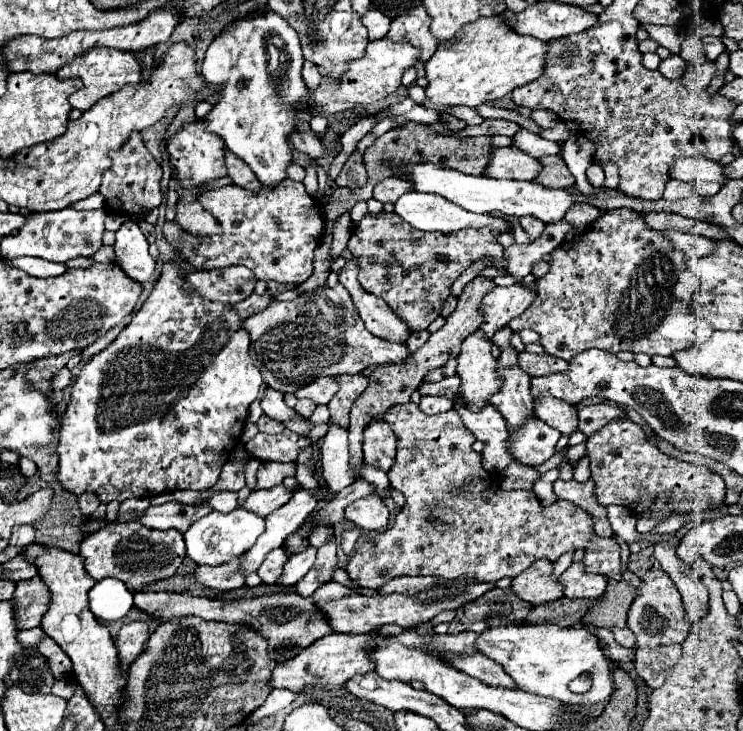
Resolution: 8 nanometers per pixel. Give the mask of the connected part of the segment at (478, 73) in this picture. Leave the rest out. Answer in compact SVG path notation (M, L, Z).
M498 15L476 19L462 29L462 35L454 43L438 45L432 59L424 63L428 85L424 87L426 99L420 105L444 117L456 105L478 107L488 101L498 101L516 87L542 75L546 49L548 45L544 41L514 33Z

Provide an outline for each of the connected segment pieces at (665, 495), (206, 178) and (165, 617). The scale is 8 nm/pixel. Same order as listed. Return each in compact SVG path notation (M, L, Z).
M630 419L610 421L604 429L588 439L590 473L594 481L594 495L602 507L622 505L640 517L663 517L672 511L684 513L691 509L706 511L726 505L724 479L698 463L678 461L662 453L644 433L644 429Z
M196 119L166 139L166 153L170 163L174 165L174 179L178 187L178 205L174 221L180 225L182 231L190 235L206 239L222 239L220 223L198 203L198 195L202 193L202 185L228 175L224 165L226 143L222 143L222 137L206 131L206 123L202 119Z
M134 593L134 607L148 613L152 619L164 623L164 621L180 621L184 617L202 617L222 623L246 623L248 627L254 627L266 641L270 659L276 663L284 663L286 659L292 659L302 649L318 641L320 637L330 633L330 625L322 611L312 603L310 597L302 597L298 593L278 593L278 595L264 595L254 597L246 601L222 601L222 599L208 599L208 597L194 597L190 593Z

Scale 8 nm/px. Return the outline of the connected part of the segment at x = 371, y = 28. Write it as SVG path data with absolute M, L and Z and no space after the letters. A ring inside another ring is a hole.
M370 9L364 17L362 17L362 23L364 27L368 29L368 39L370 41L376 41L376 39L382 39L386 33L388 33L388 27L390 27L390 19L380 13L378 9Z

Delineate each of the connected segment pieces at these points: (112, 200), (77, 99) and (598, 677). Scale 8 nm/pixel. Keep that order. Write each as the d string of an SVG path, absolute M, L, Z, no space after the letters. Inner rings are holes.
M136 131L134 135L130 135L130 139L126 139L126 143L122 145L122 149L114 151L114 155L110 155L112 165L110 169L104 173L102 177L102 185L100 185L100 195L104 197L106 205L104 209L112 215L142 215L159 207L162 203L162 192L160 188L160 179L162 179L162 167L156 163L156 159L148 153L142 135Z
M94 47L94 51L86 51L82 59L74 59L74 63L66 63L62 71L56 73L58 79L78 77L82 81L82 89L70 95L70 105L80 111L88 111L98 99L120 91L124 85L136 85L140 79L140 65L136 63L130 51L114 51L110 47Z
M500 617L488 619L486 625L488 629L482 631L476 639L478 651L500 663L502 669L514 679L514 683L522 691L530 691L540 697L552 697L566 705L590 705L604 703L610 699L614 691L610 665L602 653L598 637L592 635L588 629L560 629L558 625L524 625ZM582 673L588 673L594 685L588 693L576 695L568 689L568 683Z

